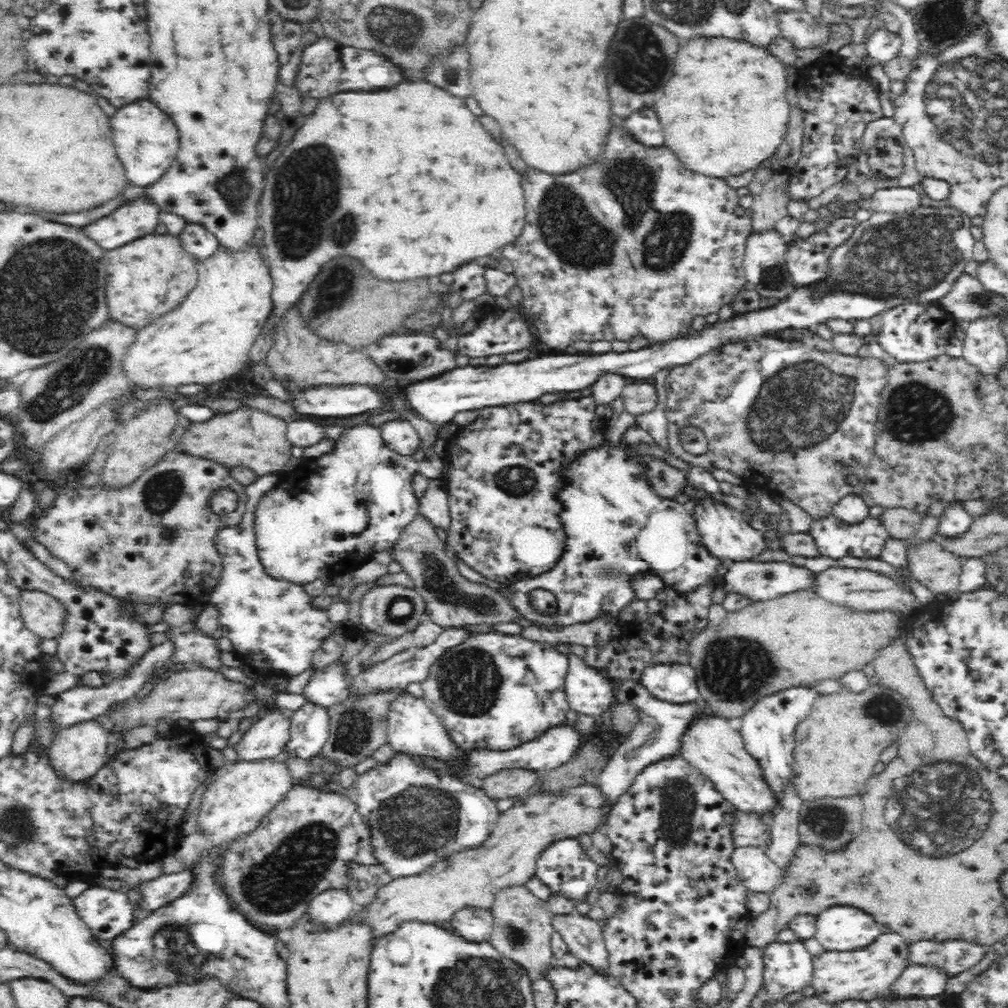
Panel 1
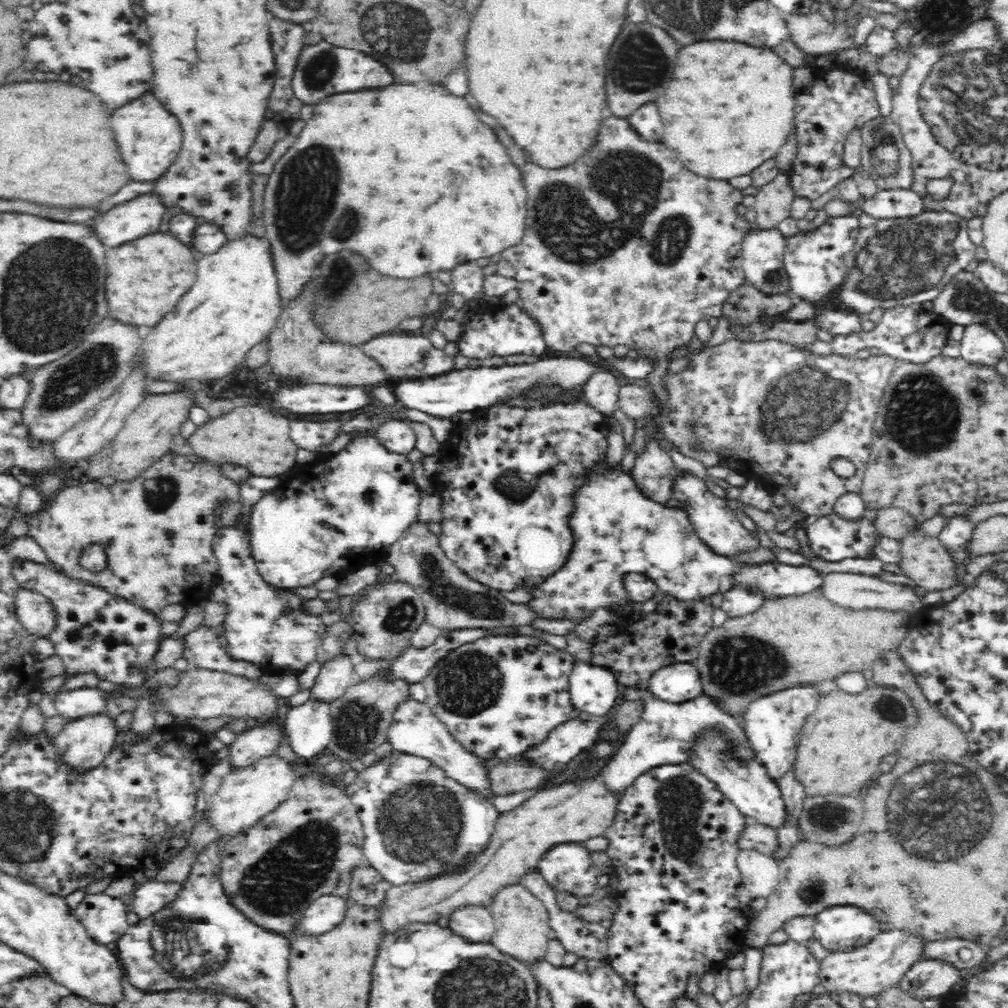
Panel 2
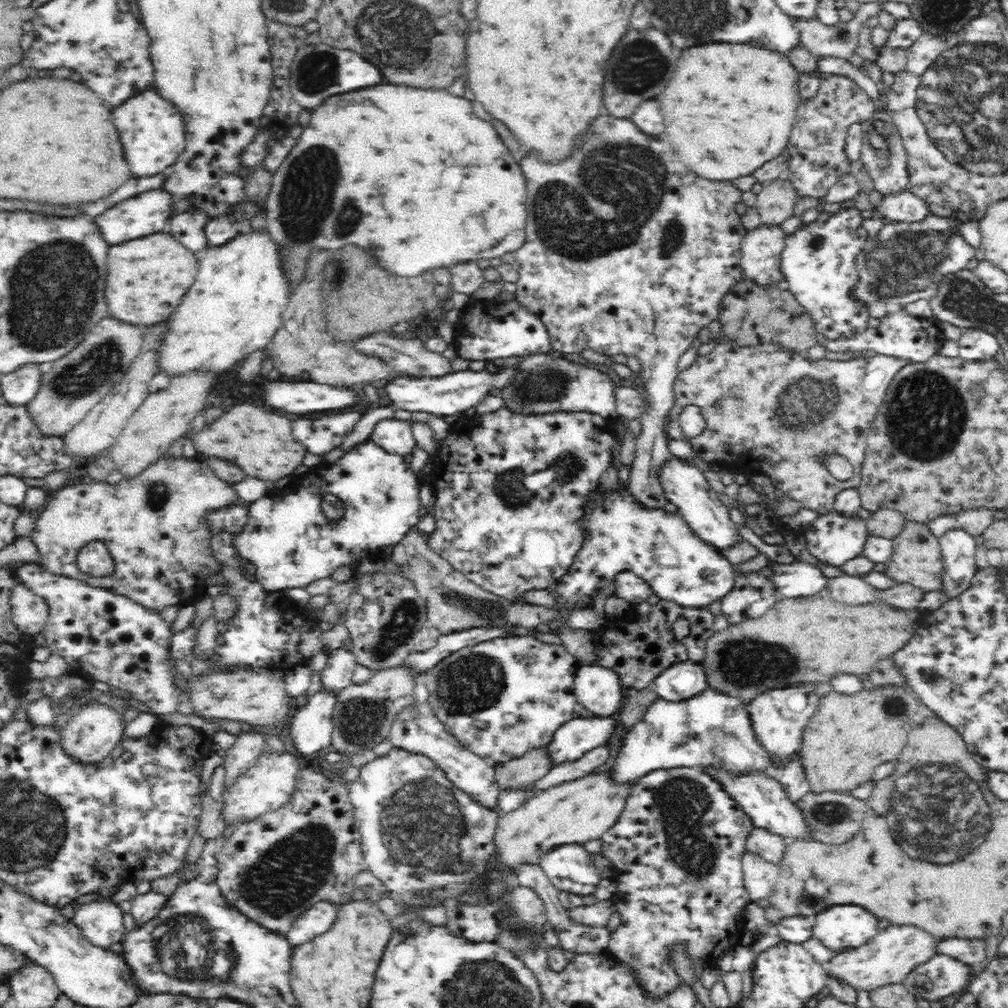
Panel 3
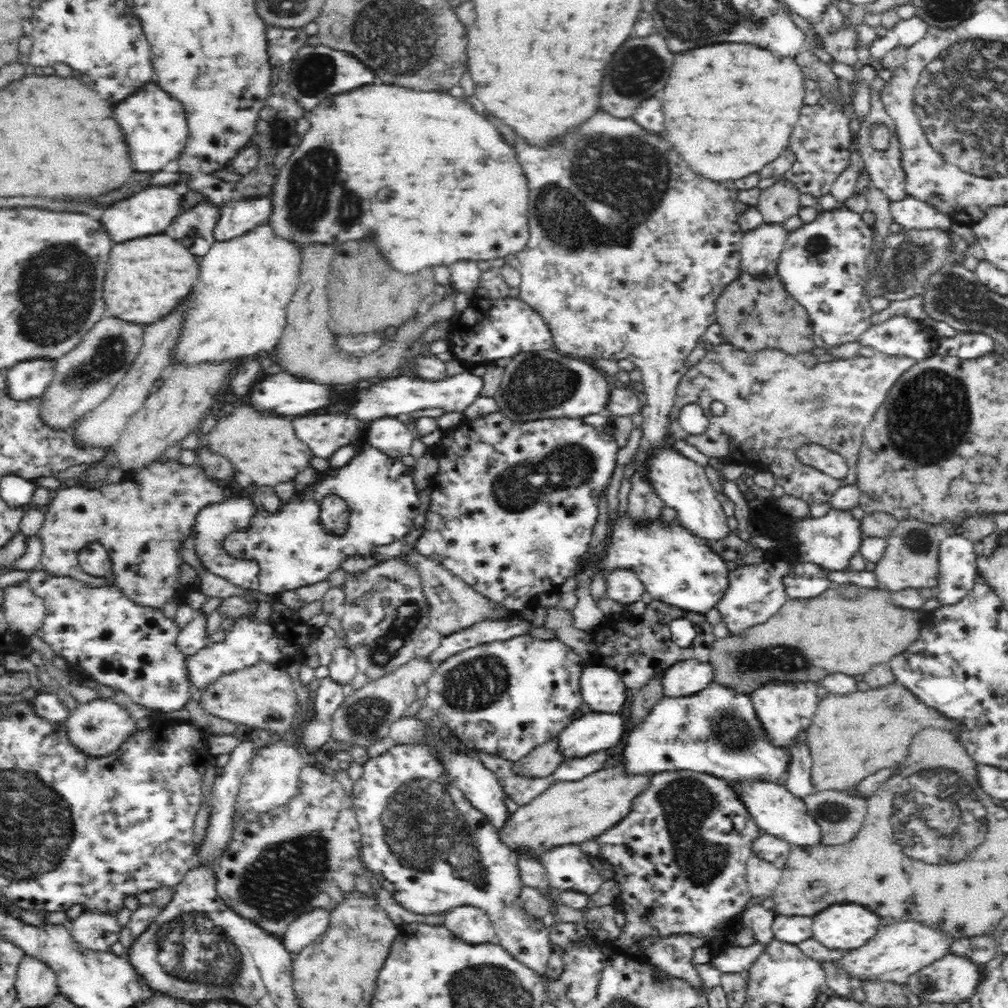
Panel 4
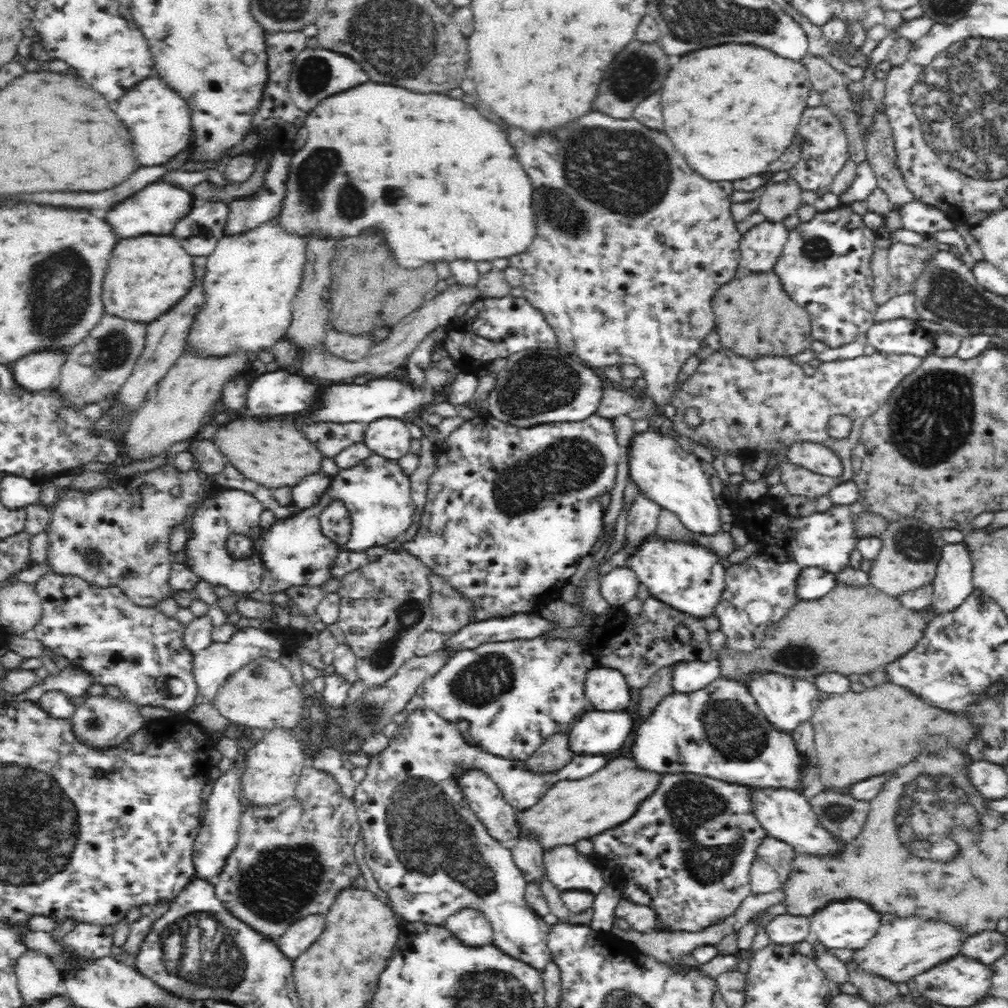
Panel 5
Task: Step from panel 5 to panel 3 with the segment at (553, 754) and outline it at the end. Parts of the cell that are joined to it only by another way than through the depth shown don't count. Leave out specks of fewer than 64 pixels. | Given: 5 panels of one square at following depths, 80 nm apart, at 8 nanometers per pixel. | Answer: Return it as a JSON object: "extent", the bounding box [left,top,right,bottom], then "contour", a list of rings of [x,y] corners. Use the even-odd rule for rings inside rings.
{"extent":[494,747,554,792],"contour":[[[545,747],[529,750],[520,758],[494,764],[495,783],[499,792],[524,790],[534,786],[554,766],[547,758]]]}

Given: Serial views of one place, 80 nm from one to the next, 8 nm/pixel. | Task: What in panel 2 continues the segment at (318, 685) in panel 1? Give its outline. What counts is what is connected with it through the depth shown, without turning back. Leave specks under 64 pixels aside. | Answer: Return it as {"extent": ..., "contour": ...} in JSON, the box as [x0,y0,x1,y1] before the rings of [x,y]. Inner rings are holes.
{"extent":[310,654,356,706],"contour":[[[340,654],[338,658],[326,662],[310,688],[311,698],[331,706],[350,686],[356,683],[353,673],[353,658]]]}

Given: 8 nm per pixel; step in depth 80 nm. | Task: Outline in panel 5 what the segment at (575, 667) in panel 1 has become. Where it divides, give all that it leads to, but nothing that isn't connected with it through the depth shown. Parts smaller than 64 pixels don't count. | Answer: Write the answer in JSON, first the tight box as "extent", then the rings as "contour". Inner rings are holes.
{"extent":[585,666,630,711],"contour":[[[599,666],[586,671],[585,698],[596,711],[626,711],[630,702],[630,689],[619,670]]]}

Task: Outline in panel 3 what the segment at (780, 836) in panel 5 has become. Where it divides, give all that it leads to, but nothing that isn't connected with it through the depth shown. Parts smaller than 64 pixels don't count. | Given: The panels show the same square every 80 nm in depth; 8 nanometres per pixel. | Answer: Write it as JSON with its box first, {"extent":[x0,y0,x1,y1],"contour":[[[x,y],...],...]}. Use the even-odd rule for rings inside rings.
{"extent":[700,765,807,841],"contour":[[[706,765],[700,768],[704,774],[709,774],[720,783],[722,790],[745,812],[753,822],[754,827],[765,828],[782,835],[787,841],[807,839],[807,826],[798,805],[788,800],[775,775],[763,770],[734,773],[722,767]]]}

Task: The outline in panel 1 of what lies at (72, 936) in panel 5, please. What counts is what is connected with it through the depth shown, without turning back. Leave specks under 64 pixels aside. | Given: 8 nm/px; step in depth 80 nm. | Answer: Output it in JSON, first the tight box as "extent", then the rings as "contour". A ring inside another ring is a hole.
{"extent":[74,884,137,940],"contour":[[[92,884],[74,898],[80,919],[95,939],[112,940],[129,930],[136,922],[137,896]]]}

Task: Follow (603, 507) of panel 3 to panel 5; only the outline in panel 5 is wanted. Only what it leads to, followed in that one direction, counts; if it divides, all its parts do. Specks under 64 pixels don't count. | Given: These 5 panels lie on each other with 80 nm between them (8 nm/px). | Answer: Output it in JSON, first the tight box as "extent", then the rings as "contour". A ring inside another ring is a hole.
{"extent":[625,533,727,618],"contour":[[[652,533],[627,553],[625,567],[636,573],[638,580],[648,588],[650,596],[697,617],[705,618],[715,612],[727,585],[727,569],[711,549],[696,541],[666,539]]]}

